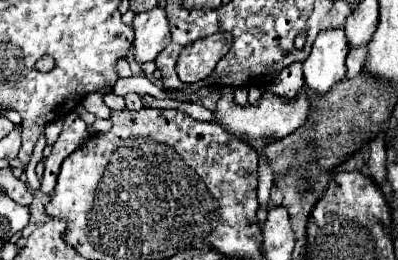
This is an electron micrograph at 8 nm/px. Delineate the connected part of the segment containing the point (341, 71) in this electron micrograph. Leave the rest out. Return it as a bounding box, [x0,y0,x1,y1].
[304,29,350,93]

